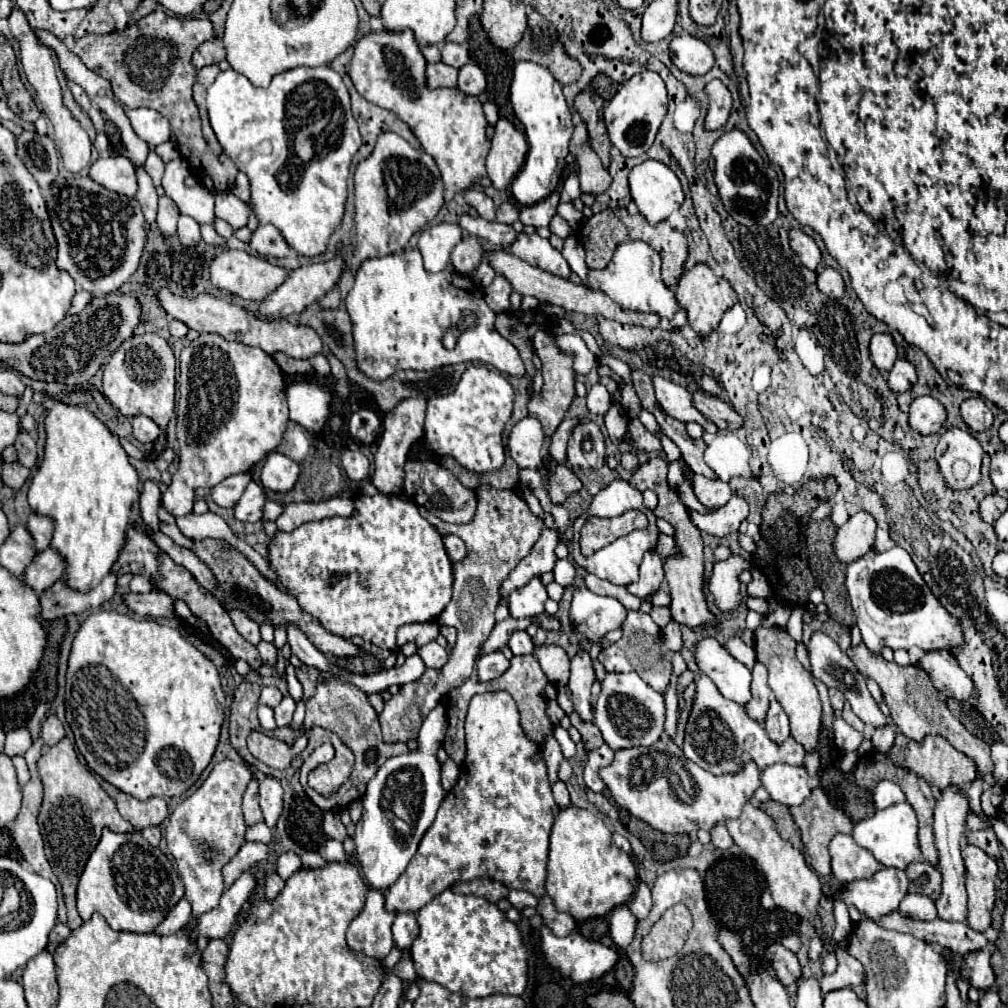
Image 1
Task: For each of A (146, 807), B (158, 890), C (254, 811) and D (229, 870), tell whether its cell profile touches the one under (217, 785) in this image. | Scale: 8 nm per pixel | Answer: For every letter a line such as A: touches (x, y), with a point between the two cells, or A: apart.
A: touches (168, 815)
B: touches (180, 879)
C: touches (242, 801)
D: touches (227, 862)

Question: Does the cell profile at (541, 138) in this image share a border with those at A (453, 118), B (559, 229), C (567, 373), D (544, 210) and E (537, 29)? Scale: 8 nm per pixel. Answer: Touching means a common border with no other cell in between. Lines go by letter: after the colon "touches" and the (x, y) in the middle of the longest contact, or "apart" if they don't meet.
A: apart
B: apart
C: apart
D: touches (539, 200)
E: touches (542, 66)

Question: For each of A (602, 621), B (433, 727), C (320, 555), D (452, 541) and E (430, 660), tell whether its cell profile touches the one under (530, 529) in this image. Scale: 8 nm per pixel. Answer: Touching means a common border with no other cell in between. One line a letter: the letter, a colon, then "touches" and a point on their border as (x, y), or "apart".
A: apart
B: touches (425, 718)
C: touches (451, 592)
D: touches (464, 544)
E: touches (442, 665)

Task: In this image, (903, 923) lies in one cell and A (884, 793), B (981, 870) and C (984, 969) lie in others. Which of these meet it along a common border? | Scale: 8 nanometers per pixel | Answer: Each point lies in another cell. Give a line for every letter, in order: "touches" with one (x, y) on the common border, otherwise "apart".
A: apart
B: touches (972, 928)
C: touches (976, 950)

